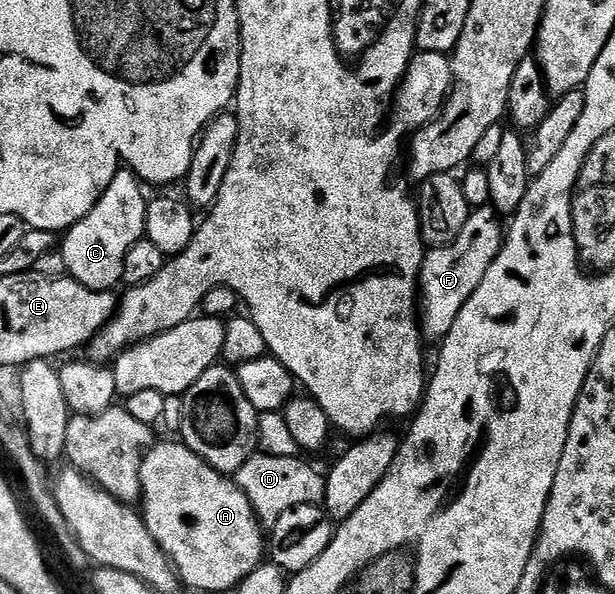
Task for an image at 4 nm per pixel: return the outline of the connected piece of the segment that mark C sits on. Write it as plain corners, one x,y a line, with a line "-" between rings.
121,169
97,205
93,205
93,209
62,236
61,254
65,257
70,278
94,291
111,291
122,284
125,253
129,253
129,249
145,235
149,199
143,196
143,190
144,184
134,171

